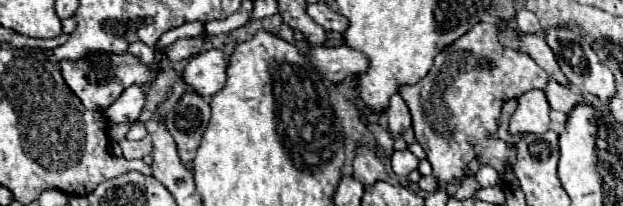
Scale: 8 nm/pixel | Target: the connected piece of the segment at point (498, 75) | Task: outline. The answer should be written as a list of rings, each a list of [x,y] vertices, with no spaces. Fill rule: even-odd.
[[[476,23],[468,33],[438,53],[432,71],[424,79],[400,87],[400,95],[412,113],[416,141],[426,151],[434,177],[444,185],[454,183],[464,177],[468,163],[476,157],[492,165],[498,173],[504,171],[506,161],[514,163],[516,149],[490,137],[498,127],[500,107],[504,101],[520,97],[530,89],[544,89],[546,81],[546,71],[538,67],[532,57],[512,49],[508,51],[498,43],[498,29],[492,23]],[[470,57],[480,57],[480,63],[470,67]],[[432,93],[438,93],[438,99],[432,99]],[[434,103],[438,109],[426,109],[434,107]]]

